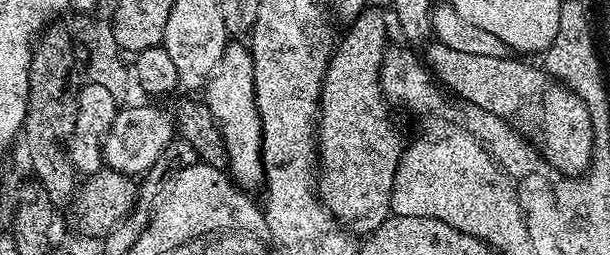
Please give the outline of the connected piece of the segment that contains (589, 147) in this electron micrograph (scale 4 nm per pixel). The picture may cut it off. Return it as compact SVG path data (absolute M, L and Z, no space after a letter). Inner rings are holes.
M440 42L429 46L429 72L450 93L453 91L458 101L482 107L513 123L526 133L546 162L561 174L580 177L588 172L593 157L593 123L589 111L570 88L554 80L544 67L524 64L521 61L524 59L512 55L491 58L487 54L451 50L451 46Z

